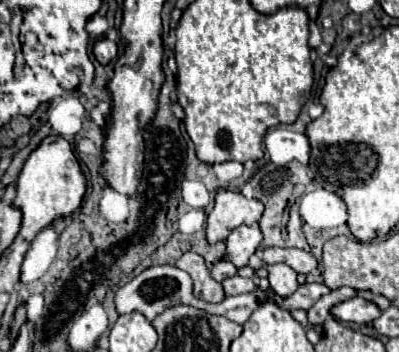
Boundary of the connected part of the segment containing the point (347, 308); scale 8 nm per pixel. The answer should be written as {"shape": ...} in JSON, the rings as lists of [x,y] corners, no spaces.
{"shape":[[[358,296],[344,300],[340,304],[334,304],[330,312],[340,322],[356,322],[356,324],[368,324],[380,316],[380,310],[376,304],[366,302],[364,298],[358,298]]]}

